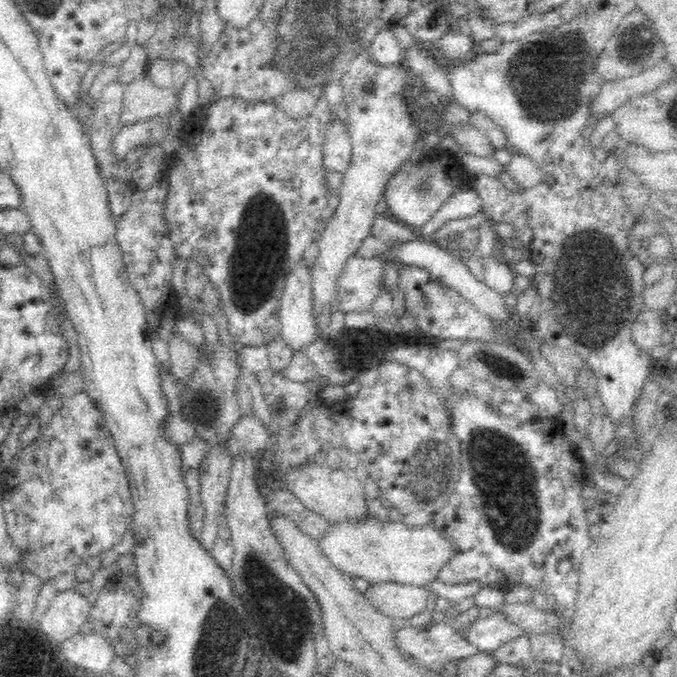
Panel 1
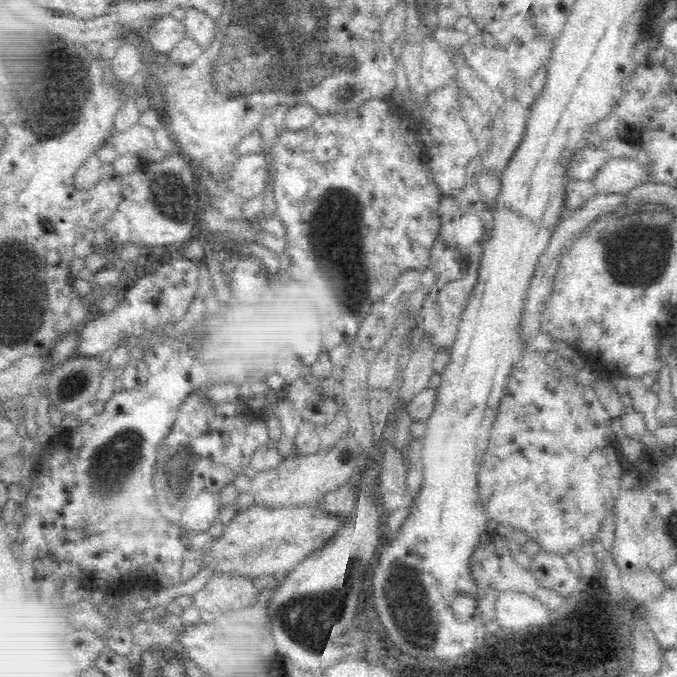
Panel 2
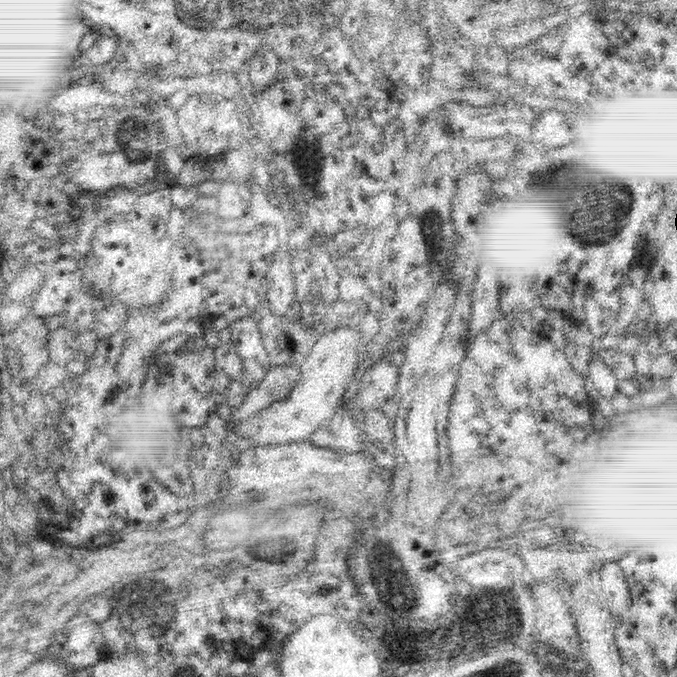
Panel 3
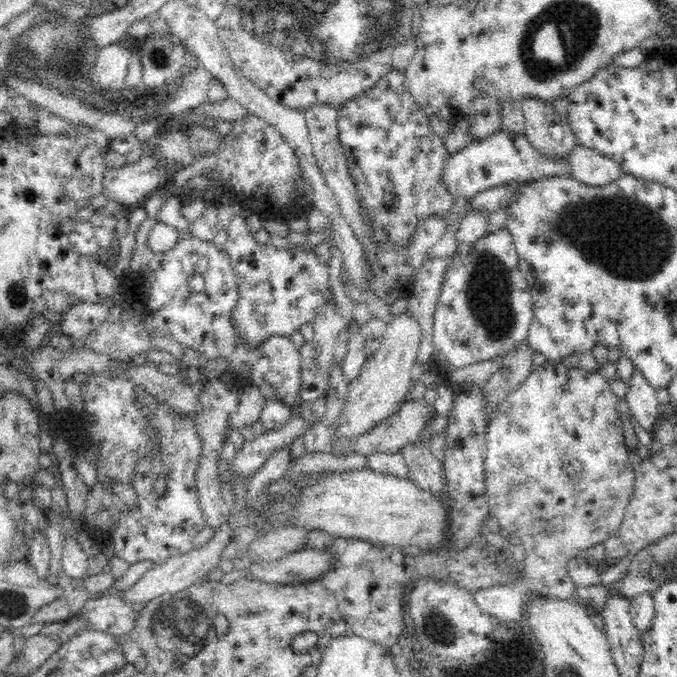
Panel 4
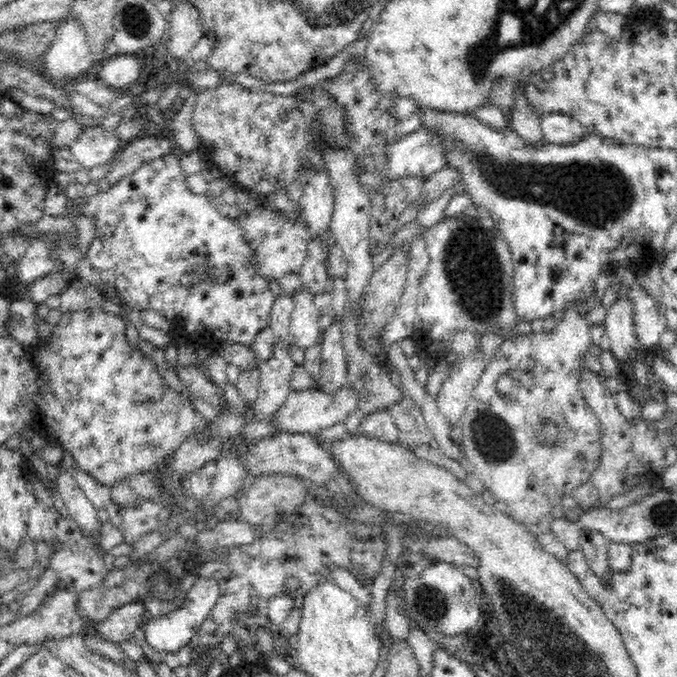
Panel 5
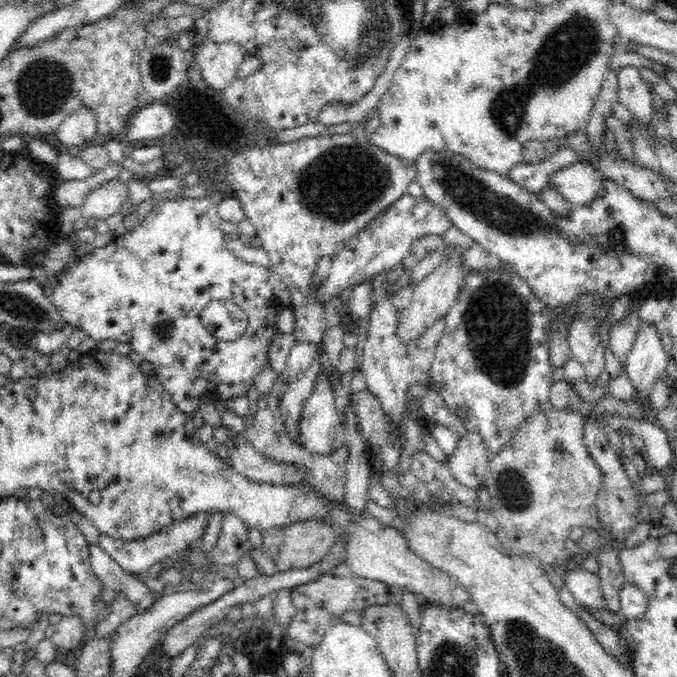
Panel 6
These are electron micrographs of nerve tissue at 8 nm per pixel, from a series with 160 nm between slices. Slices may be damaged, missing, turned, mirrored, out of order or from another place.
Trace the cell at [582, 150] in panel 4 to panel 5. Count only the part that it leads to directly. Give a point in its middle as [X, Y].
[556, 128]

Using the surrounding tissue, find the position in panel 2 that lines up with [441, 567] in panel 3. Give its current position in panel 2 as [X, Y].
[469, 604]

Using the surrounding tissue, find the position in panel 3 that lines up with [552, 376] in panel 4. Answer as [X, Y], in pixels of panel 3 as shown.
[510, 345]

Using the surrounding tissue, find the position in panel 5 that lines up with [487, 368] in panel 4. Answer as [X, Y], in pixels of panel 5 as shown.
[467, 322]

